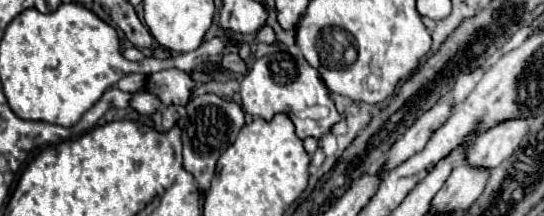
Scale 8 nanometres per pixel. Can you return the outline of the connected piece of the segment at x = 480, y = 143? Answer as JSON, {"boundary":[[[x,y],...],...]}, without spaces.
{"boundary":[[[513,119],[501,125],[495,125],[493,129],[481,133],[471,143],[471,147],[467,149],[465,161],[473,167],[495,169],[497,165],[501,165],[501,161],[505,161],[517,149],[525,133],[527,133],[525,119]]]}

